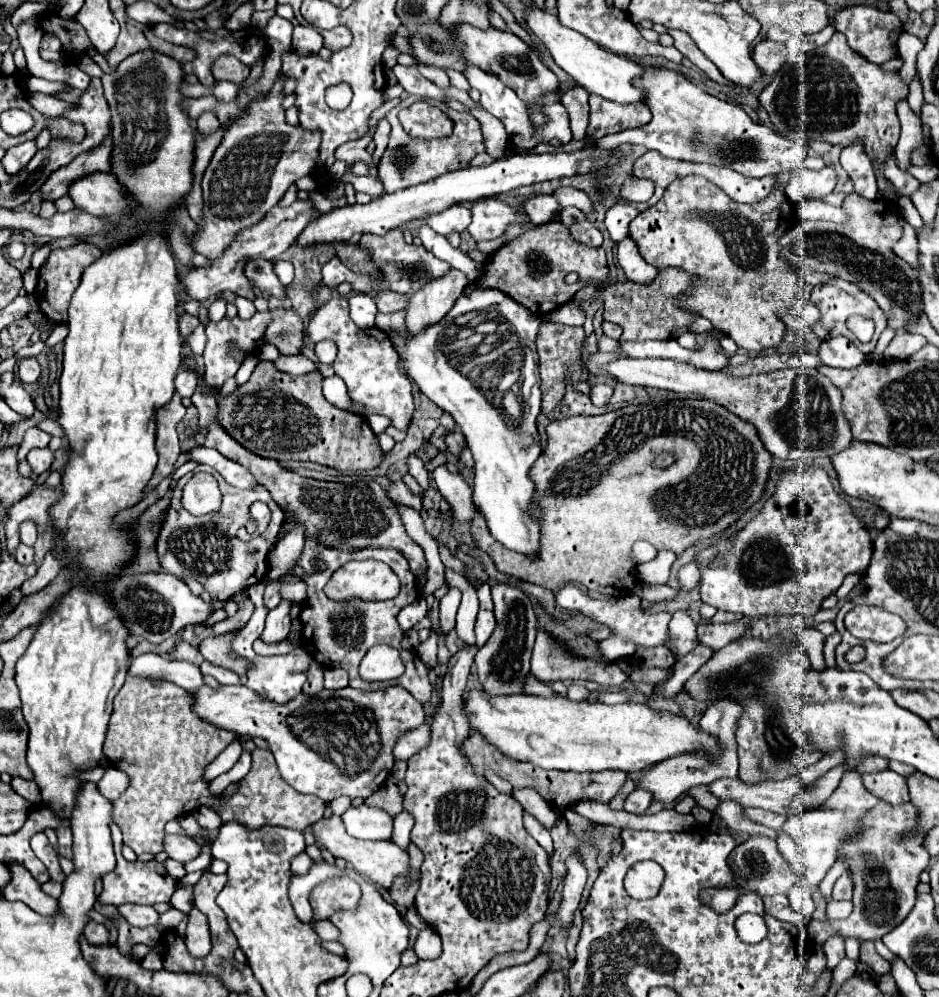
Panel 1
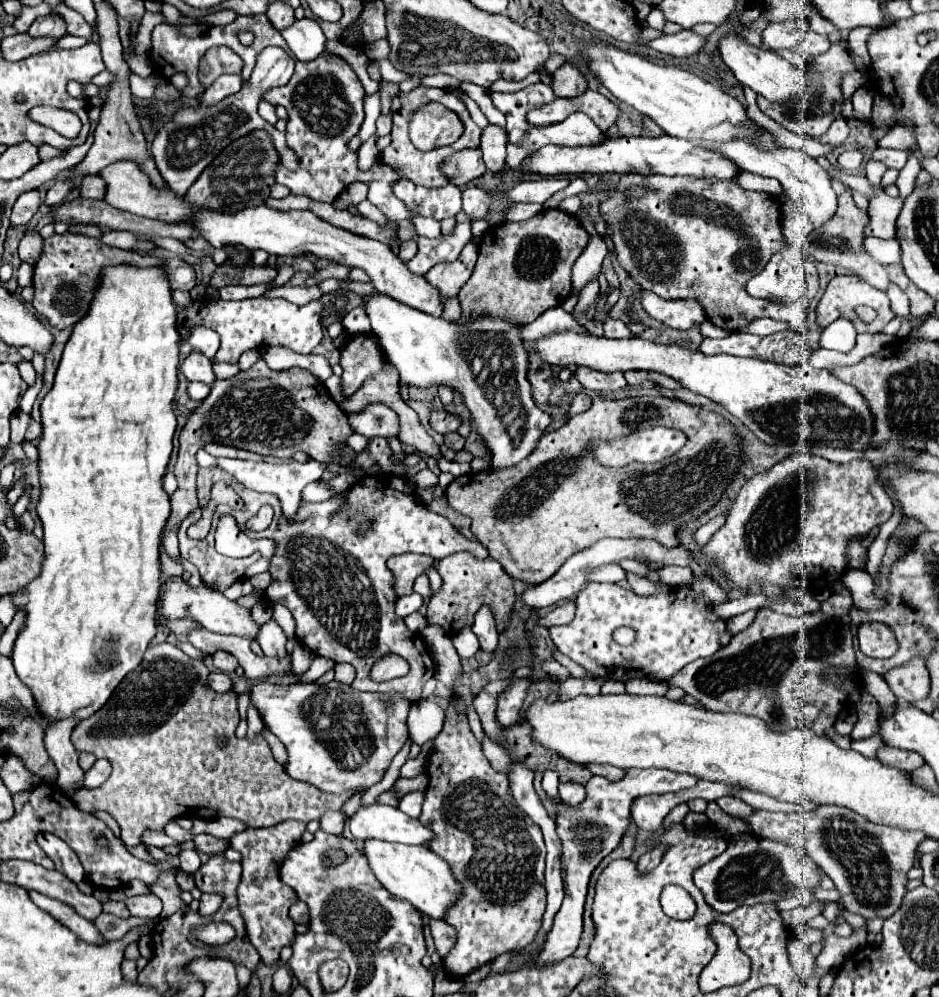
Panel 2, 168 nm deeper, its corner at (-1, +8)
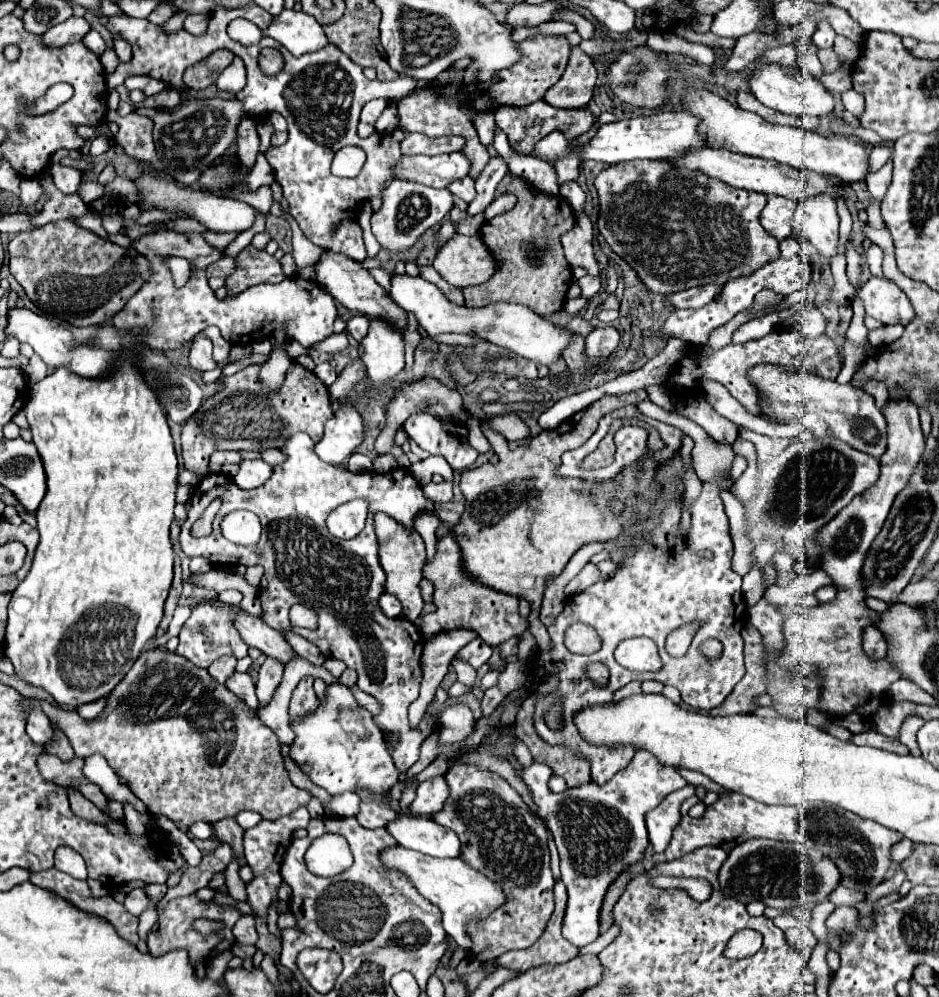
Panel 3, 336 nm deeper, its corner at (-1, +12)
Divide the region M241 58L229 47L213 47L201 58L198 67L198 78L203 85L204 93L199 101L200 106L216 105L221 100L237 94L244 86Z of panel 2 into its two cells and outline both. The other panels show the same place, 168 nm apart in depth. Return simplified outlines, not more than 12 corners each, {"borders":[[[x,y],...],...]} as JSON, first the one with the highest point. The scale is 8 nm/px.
{"borders":[[[213,47],[201,58],[204,89],[225,74],[244,64],[229,47]],[[225,74],[204,89],[200,106],[216,105],[244,86],[241,74]]]}

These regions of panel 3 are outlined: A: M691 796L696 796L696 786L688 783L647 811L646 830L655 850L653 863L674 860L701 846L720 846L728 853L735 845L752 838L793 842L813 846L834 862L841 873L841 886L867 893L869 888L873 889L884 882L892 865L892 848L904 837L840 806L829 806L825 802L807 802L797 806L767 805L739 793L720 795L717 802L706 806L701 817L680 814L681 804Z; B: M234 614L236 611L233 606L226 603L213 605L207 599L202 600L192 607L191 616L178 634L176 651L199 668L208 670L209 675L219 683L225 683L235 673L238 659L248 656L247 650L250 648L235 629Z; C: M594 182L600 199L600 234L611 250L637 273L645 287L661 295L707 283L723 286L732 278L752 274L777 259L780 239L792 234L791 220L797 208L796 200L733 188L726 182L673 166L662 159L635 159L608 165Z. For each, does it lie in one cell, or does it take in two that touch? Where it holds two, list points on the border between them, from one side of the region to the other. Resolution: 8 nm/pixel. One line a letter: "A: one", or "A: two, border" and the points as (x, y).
A: two, border (681, 814), (672, 828), (668, 844), (663, 850), (655, 852)
B: two, border (237, 659), (232, 654), (226, 653), (220, 655), (206, 669)
C: two, border (768, 197), (760, 211), (759, 221), (779, 240)

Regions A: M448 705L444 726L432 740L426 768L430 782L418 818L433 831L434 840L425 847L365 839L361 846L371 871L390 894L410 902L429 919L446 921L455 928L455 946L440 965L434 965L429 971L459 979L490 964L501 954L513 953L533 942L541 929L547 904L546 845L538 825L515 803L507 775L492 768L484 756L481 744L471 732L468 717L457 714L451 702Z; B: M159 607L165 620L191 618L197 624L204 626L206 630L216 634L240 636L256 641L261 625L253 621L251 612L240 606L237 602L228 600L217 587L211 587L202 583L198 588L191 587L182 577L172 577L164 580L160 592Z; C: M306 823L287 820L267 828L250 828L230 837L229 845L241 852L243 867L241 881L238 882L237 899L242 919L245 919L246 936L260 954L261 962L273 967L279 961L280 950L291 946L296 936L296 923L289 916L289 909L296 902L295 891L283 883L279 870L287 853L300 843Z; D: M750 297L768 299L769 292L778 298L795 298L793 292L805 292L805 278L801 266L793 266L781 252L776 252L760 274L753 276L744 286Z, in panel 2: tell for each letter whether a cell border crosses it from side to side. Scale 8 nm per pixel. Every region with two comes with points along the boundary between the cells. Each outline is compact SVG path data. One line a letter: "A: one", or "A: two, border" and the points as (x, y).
A: two, border (428, 846), (446, 861), (451, 872), (462, 886), (460, 897), (446, 911), (446, 920)
B: one
C: one
D: one

